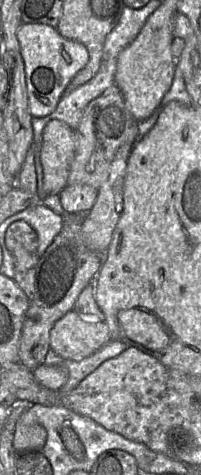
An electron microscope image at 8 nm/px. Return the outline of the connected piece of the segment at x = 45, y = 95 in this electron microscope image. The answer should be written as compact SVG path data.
M22 23L17 38L25 66L30 113L33 117L46 117L55 111L69 83L87 64L87 47L63 37L56 27L45 24Z

